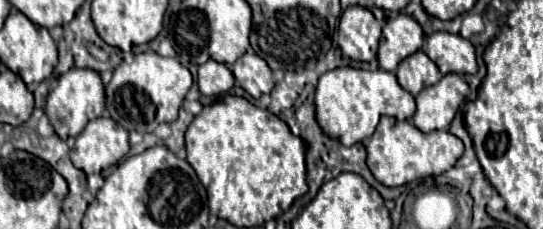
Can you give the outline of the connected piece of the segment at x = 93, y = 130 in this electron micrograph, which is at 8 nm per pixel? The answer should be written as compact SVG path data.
M110 117L92 119L70 148L72 163L86 175L116 165L128 151L128 131Z

